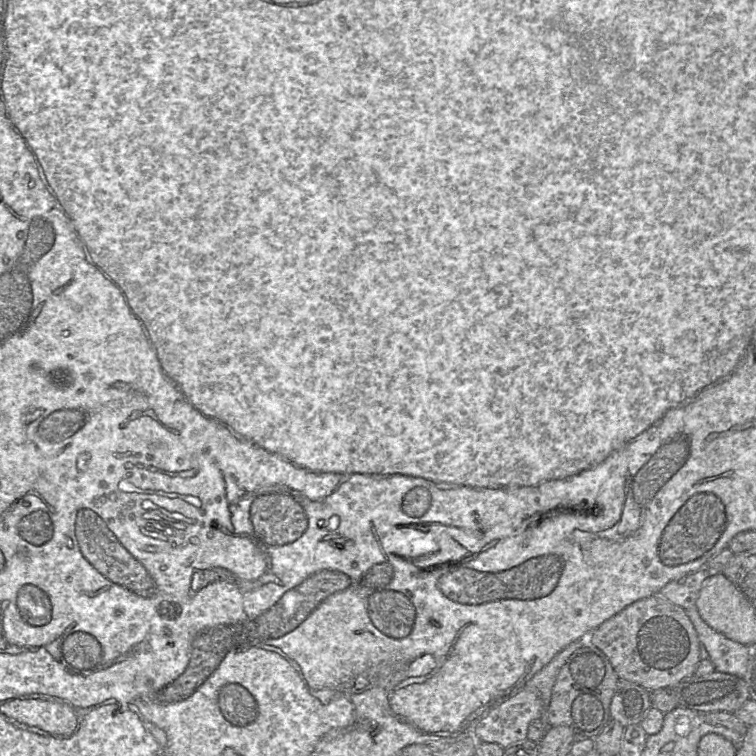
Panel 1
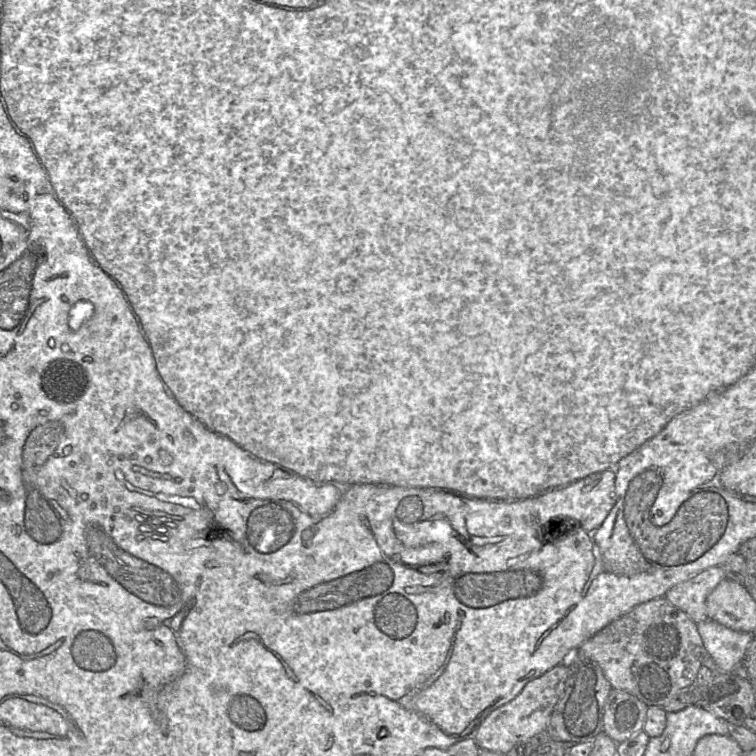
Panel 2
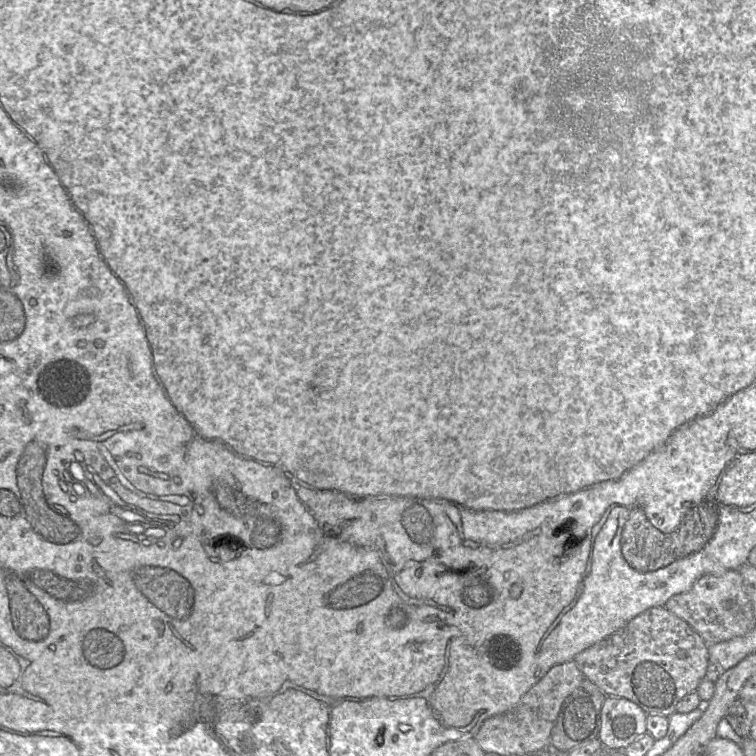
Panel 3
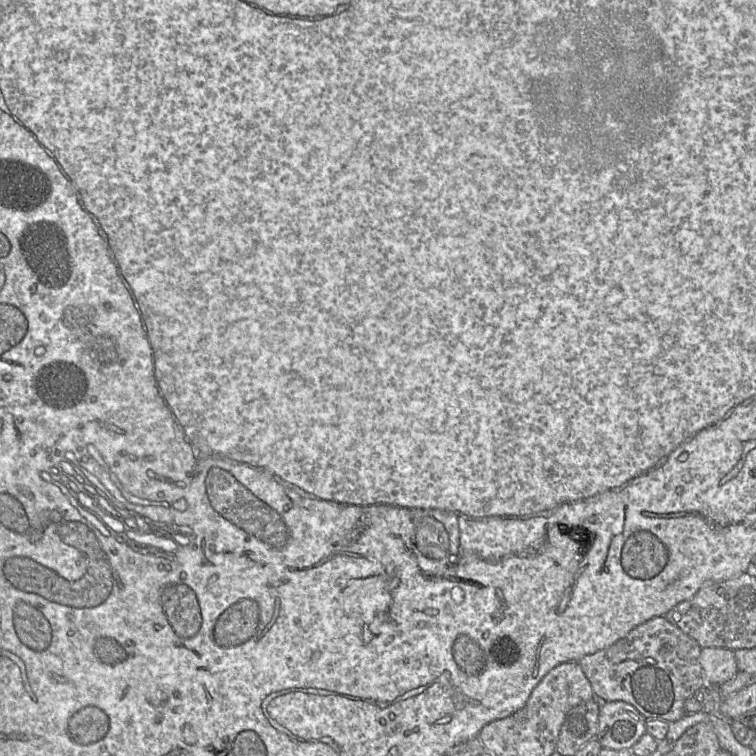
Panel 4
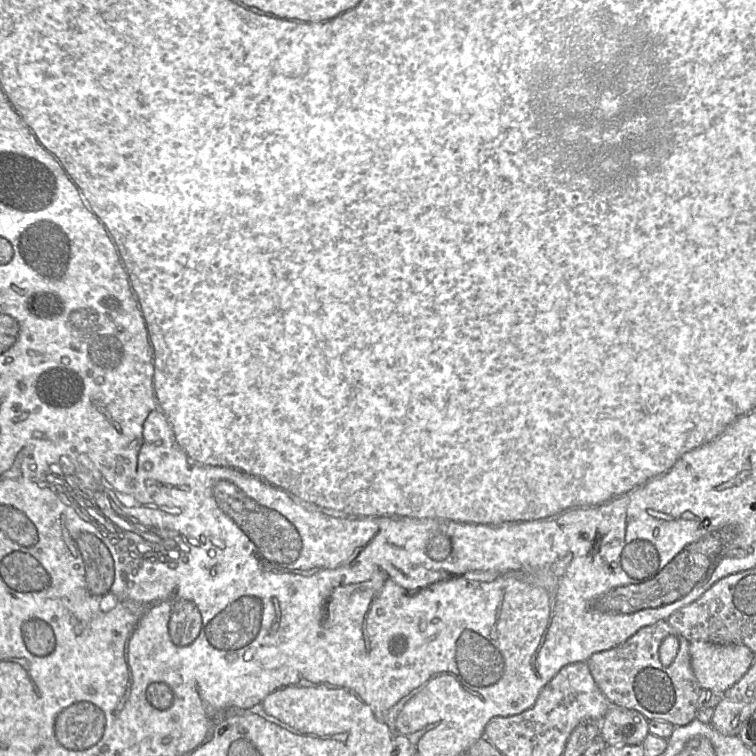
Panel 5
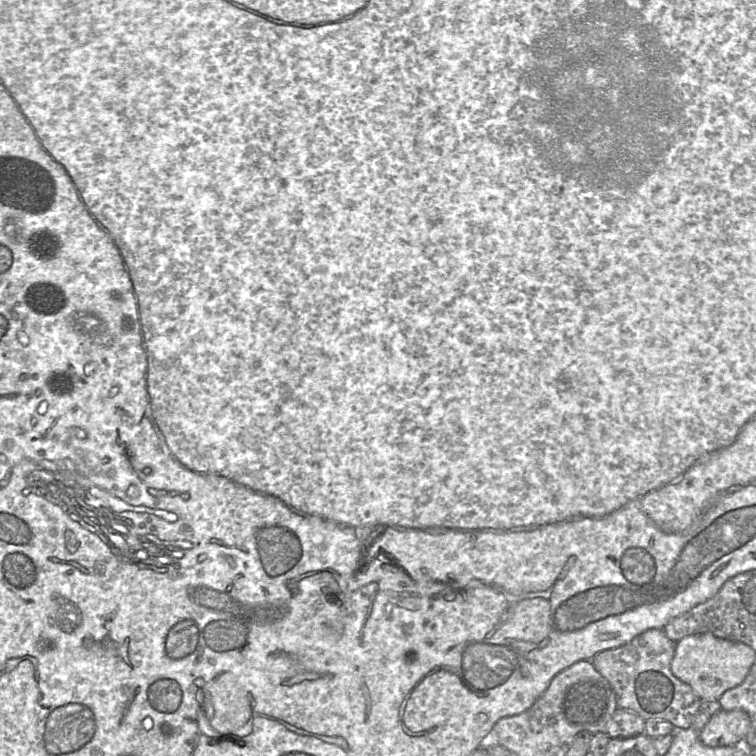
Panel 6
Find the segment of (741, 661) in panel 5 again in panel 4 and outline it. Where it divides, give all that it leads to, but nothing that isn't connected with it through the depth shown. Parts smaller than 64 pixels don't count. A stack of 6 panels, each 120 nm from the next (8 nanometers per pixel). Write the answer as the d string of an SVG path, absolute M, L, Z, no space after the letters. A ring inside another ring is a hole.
M702 648L700 664L705 682L711 686L720 686L732 679L738 672L734 651L727 648Z

